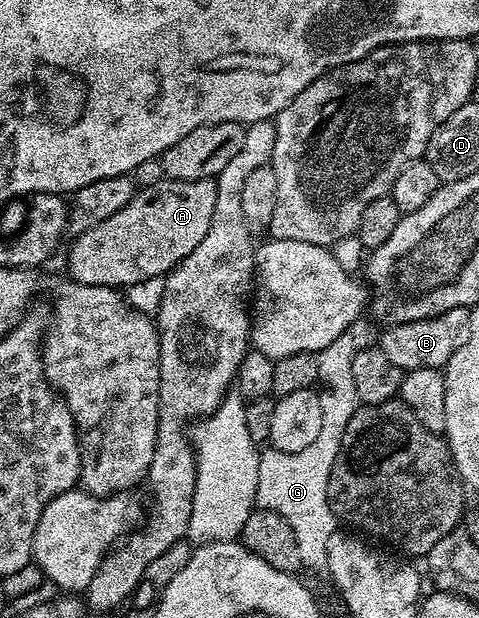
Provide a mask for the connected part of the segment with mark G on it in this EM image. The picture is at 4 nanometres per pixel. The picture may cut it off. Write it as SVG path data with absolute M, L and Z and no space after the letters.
M350 332L342 334L317 354L318 394L323 424L316 442L298 453L280 452L269 447L261 453L259 460L255 505L262 510L274 511L288 520L296 532L296 544L300 544L300 552L307 563L325 563L328 536L338 529L337 518L328 501L328 480L342 450L348 422L361 405L352 377L352 362L358 349L358 343L352 335Z

